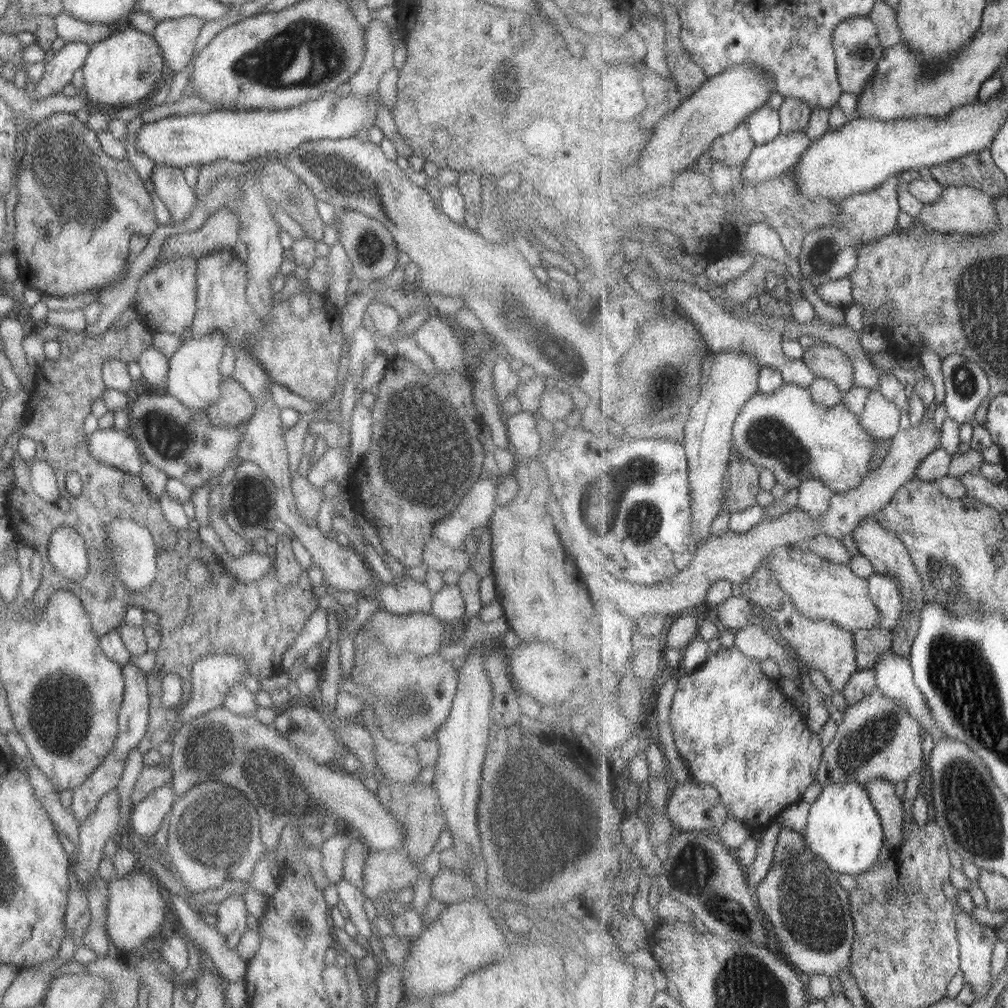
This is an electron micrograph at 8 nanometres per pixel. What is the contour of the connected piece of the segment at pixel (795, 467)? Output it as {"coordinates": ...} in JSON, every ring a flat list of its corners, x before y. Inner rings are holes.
{"coordinates":[[787,383,775,394,759,392,748,401,735,424,735,452,738,450,743,459,756,464,757,467,761,466,761,470,767,468,772,471,776,483,785,487,787,491,801,487,805,479,815,479,825,483,836,494,845,493,863,484,863,480,873,472,870,470,870,462,874,459,877,440,863,428,859,417,845,404,825,408,815,403,811,390]]}

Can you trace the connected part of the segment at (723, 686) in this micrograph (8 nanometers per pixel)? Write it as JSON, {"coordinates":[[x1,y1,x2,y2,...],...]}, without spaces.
{"coordinates":[[735,646,734,648,722,648,719,652,710,653,709,658,695,670,685,671,685,674,677,680,669,719,672,726,674,744,687,764,690,779,701,785,715,787,721,793,725,813,729,814,731,818,742,821,747,826,771,826,773,822,777,821,785,808,791,804,801,802,806,790,816,781,825,750,820,741,820,733,813,734,809,730,809,726,805,721,805,714,799,712,797,704,794,703,791,697,789,698,783,694,783,690,779,687,779,679,775,680,764,674,759,661,751,660,746,653,741,652]]}

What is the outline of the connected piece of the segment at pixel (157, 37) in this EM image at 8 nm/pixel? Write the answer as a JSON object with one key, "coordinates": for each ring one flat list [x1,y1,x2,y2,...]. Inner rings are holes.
{"coordinates":[[196,17,165,20,154,27,153,37,165,66,177,74,189,62,195,38,204,22]]}

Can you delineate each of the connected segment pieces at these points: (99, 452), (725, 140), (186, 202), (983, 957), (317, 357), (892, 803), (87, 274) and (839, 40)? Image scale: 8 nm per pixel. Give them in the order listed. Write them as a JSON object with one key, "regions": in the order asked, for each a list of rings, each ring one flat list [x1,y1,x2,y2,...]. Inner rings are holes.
{"regions":[[[105,429,85,436,89,454,99,462,130,475,137,475,144,462,140,448,126,432]],[[746,121,729,134,714,140,710,151,711,162,724,160,724,163,735,170,742,167,755,150,757,143,752,139]],[[154,165,150,180,153,183,153,192,166,206,171,222,167,225,182,223,182,220,191,212,196,201,193,189,183,179,182,169,173,166]],[[958,908,957,921,962,973,976,996,974,1001,978,1001,991,990,991,960,997,932,975,920,963,908]],[[219,249,218,251,213,251,212,253,209,253,208,255,199,257,196,259,196,269,195,269,195,314,192,318,191,326,189,327,189,334,193,338,199,338,201,335,206,335,207,333,210,333,211,331,219,331,223,336,223,342,225,344,227,341,229,341,229,346,231,346,234,353,239,352,239,350,244,350,249,352,251,354,251,358,255,358,255,362,261,366,262,370,265,372,266,376,272,381,272,383,279,384,280,386,283,386,285,389,289,390,292,394,295,394,296,396,299,396,309,403,325,403,329,401,329,397,331,397,334,393,334,388,336,386,336,372,339,365,339,358,341,354,341,345,342,345,342,332,340,329,340,320,339,320,339,310,330,303,330,301,327,301,325,299,325,295,321,294,319,292,313,291,309,285,305,282,305,279,303,281,299,281,295,279,293,274,285,275,284,285,283,288,280,290,279,294,275,294,273,296,272,301,272,307,271,310,268,310,268,316,255,316,254,309,250,307,249,304,247,304,246,301,246,262,240,261,239,259,236,259,232,252,229,249],[301,291,303,291,303,294,307,296,307,300,310,304,310,312,309,312,309,318,303,319,303,318,297,318,294,317,289,312,289,306,287,306,287,303,285,302,285,298,289,296,292,292,297,292,299,294],[281,298,281,302,278,304,276,302,277,299]],[[874,778,868,780,864,787,870,793,870,799,882,817,886,846,893,852,900,848,903,836,903,816,905,806,903,798,895,794,895,783,885,779]],[[51,114,29,127,23,140,23,156,13,184,17,189,17,202,14,204,15,233,11,248,22,284,57,298,112,286,118,278,126,276,131,234,148,237,158,227,143,181,126,160,109,159,99,148,96,134,72,114]],[[869,17,850,18,835,29,834,47,838,57,839,82,844,92,860,95,873,80,878,62,886,52,879,38,878,25]]]}

